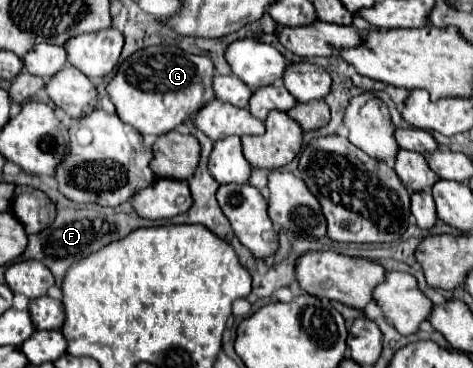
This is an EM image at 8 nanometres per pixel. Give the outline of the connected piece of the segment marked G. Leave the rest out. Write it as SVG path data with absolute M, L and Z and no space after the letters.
M149 46L119 66L117 76L107 84L107 92L125 124L143 136L159 138L195 116L199 108L215 98L213 70L213 60L207 56L189 54L177 46Z

